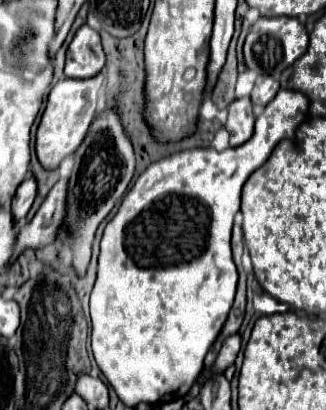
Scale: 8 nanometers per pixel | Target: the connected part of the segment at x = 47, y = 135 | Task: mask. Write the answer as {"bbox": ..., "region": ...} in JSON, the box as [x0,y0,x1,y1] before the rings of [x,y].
{"bbox":[35,74,103,170],"region":[[[97,74],[95,78],[89,78],[89,80],[63,78],[51,88],[45,112],[41,116],[41,122],[39,122],[39,128],[35,134],[35,154],[45,170],[55,170],[65,156],[73,154],[79,148],[79,144],[85,138],[89,124],[97,112],[97,96],[99,96],[101,82],[103,82],[101,74]]]}

